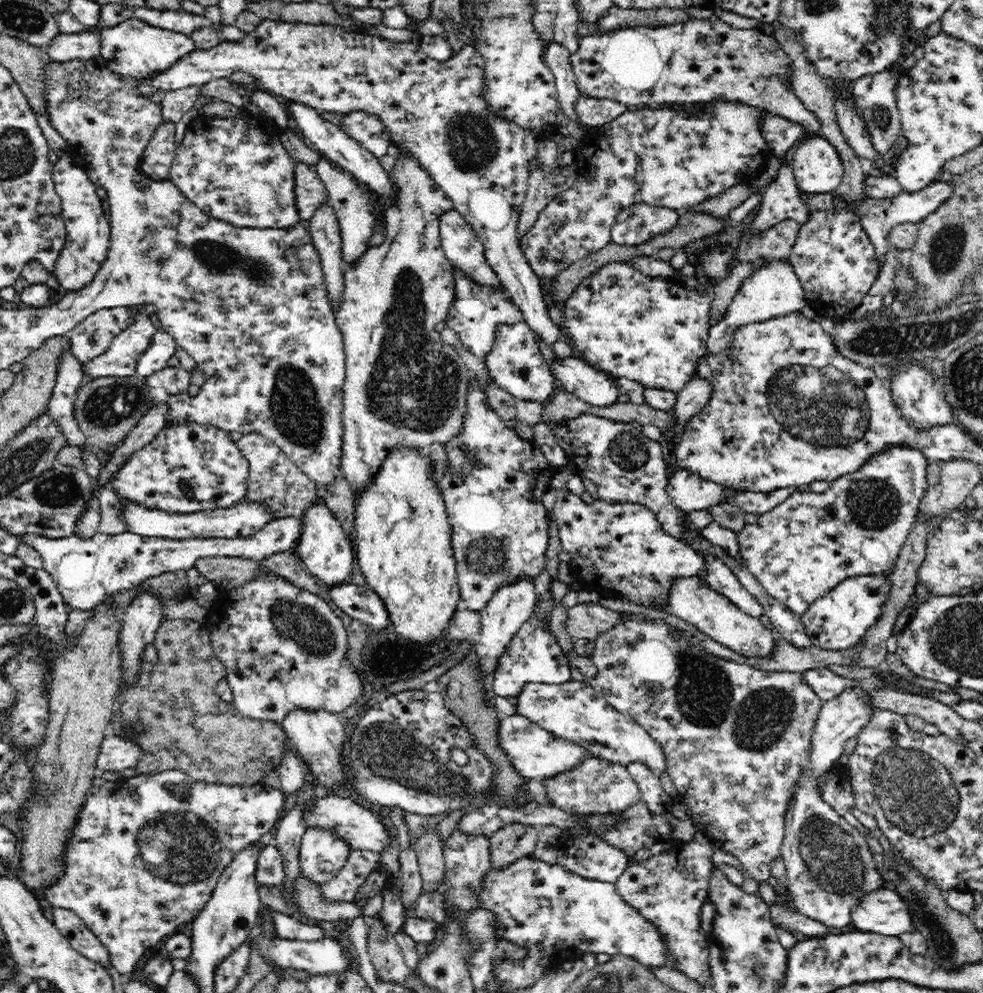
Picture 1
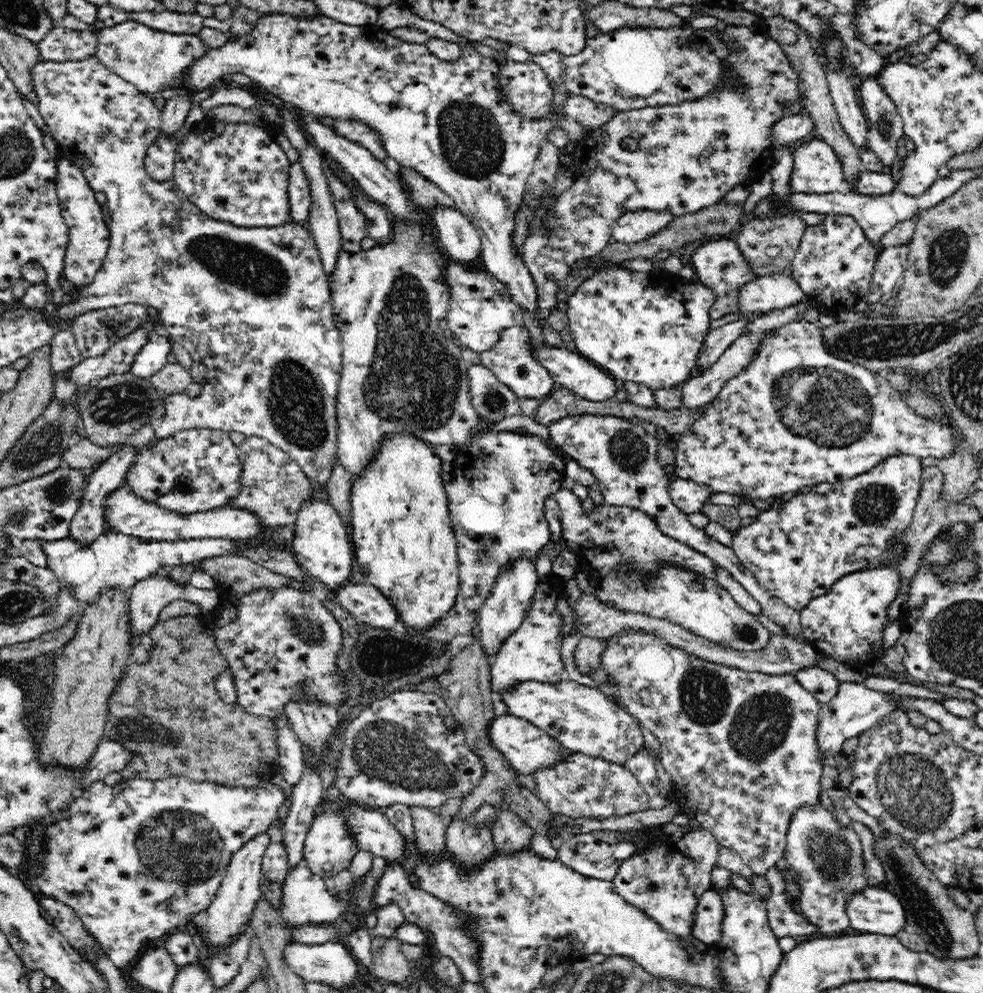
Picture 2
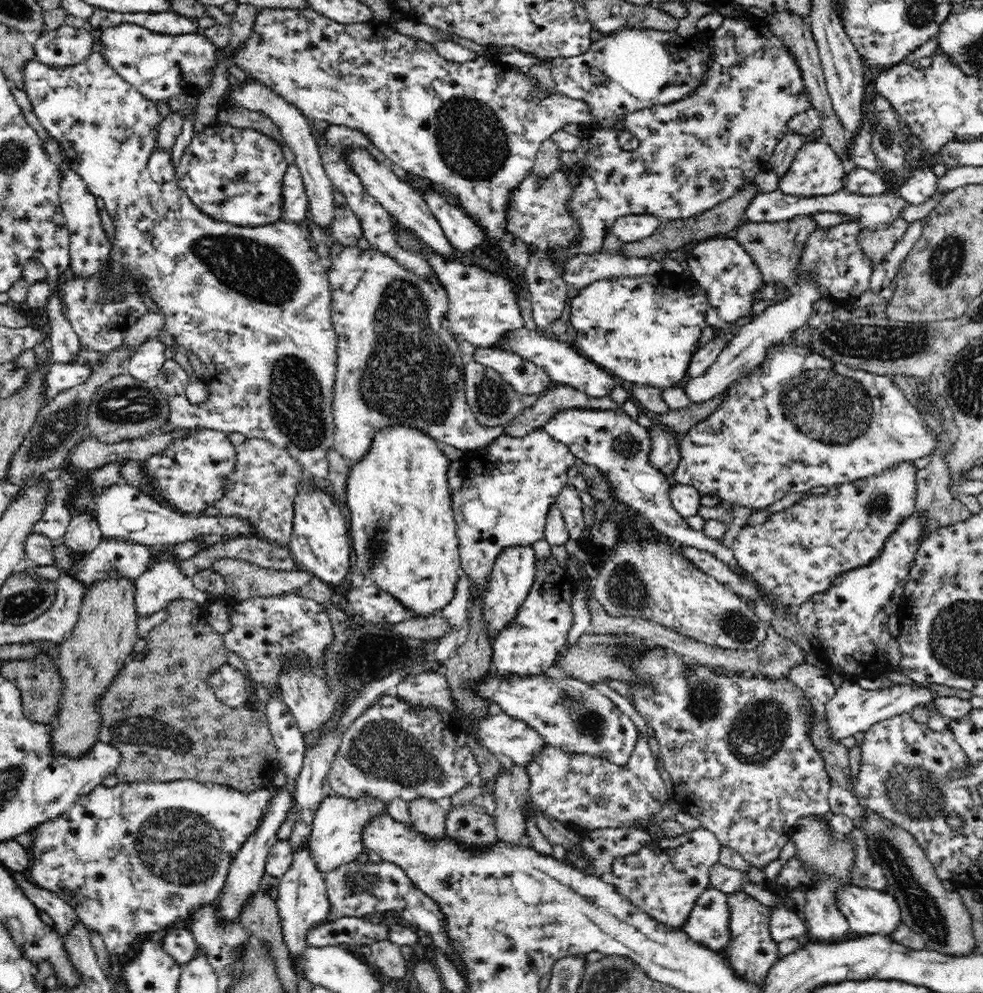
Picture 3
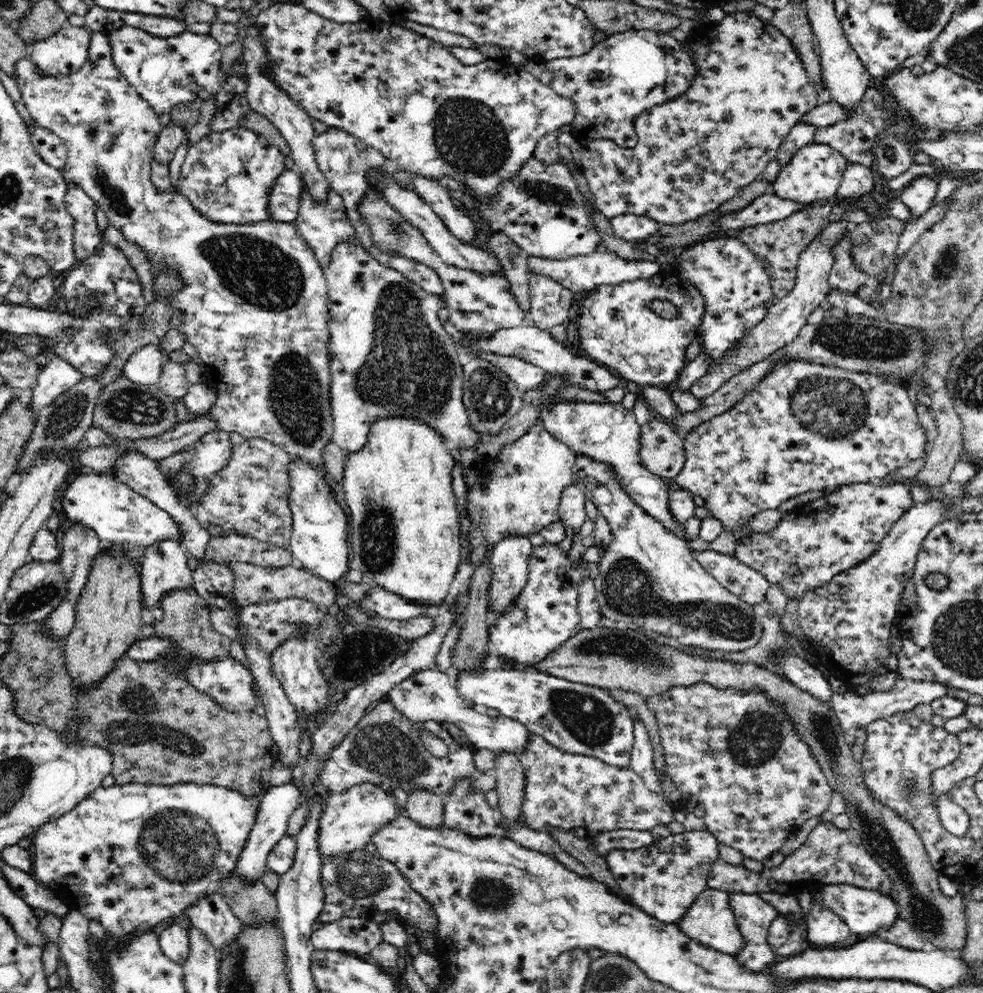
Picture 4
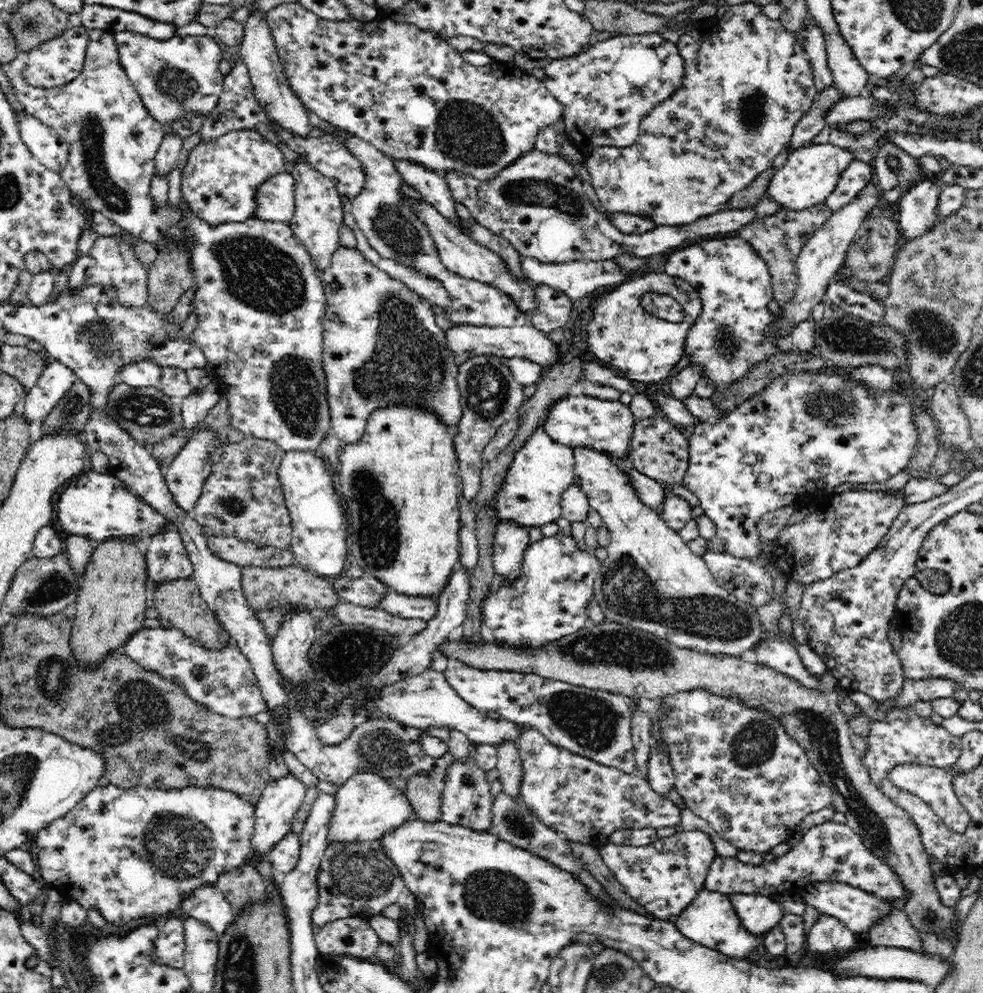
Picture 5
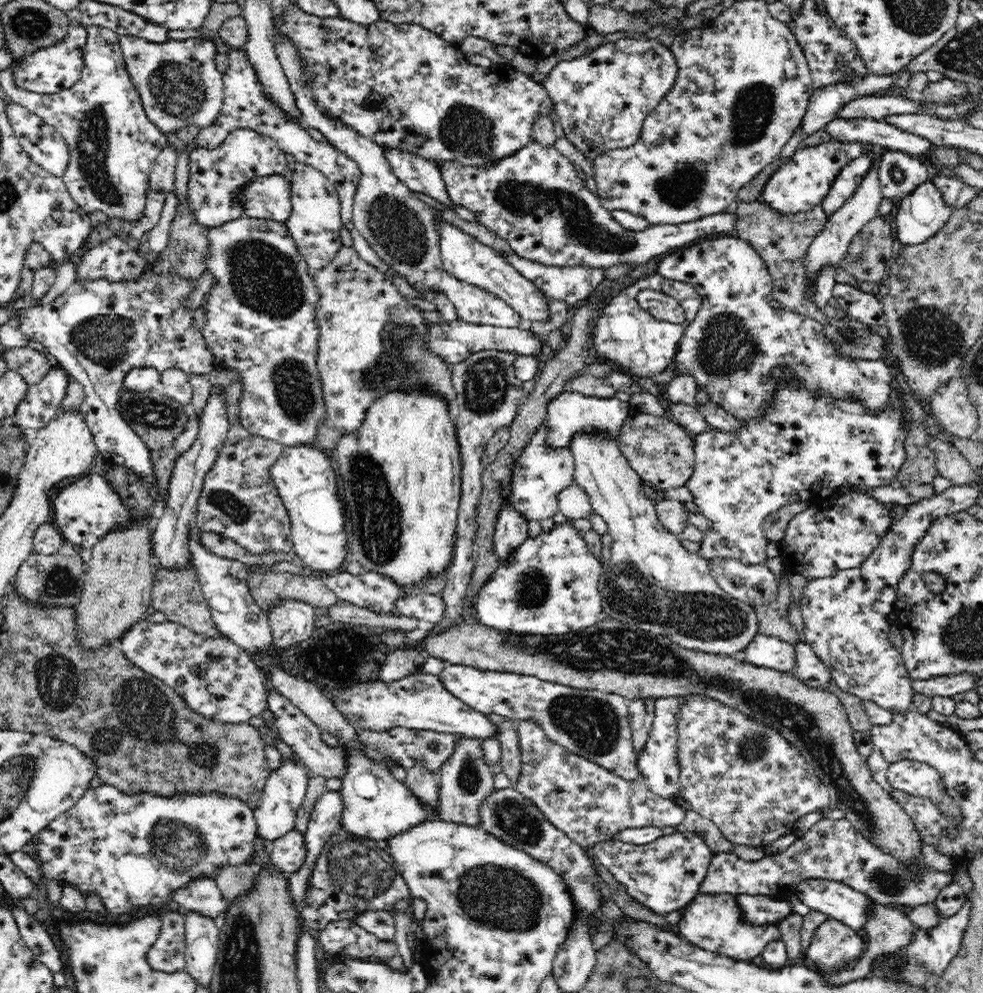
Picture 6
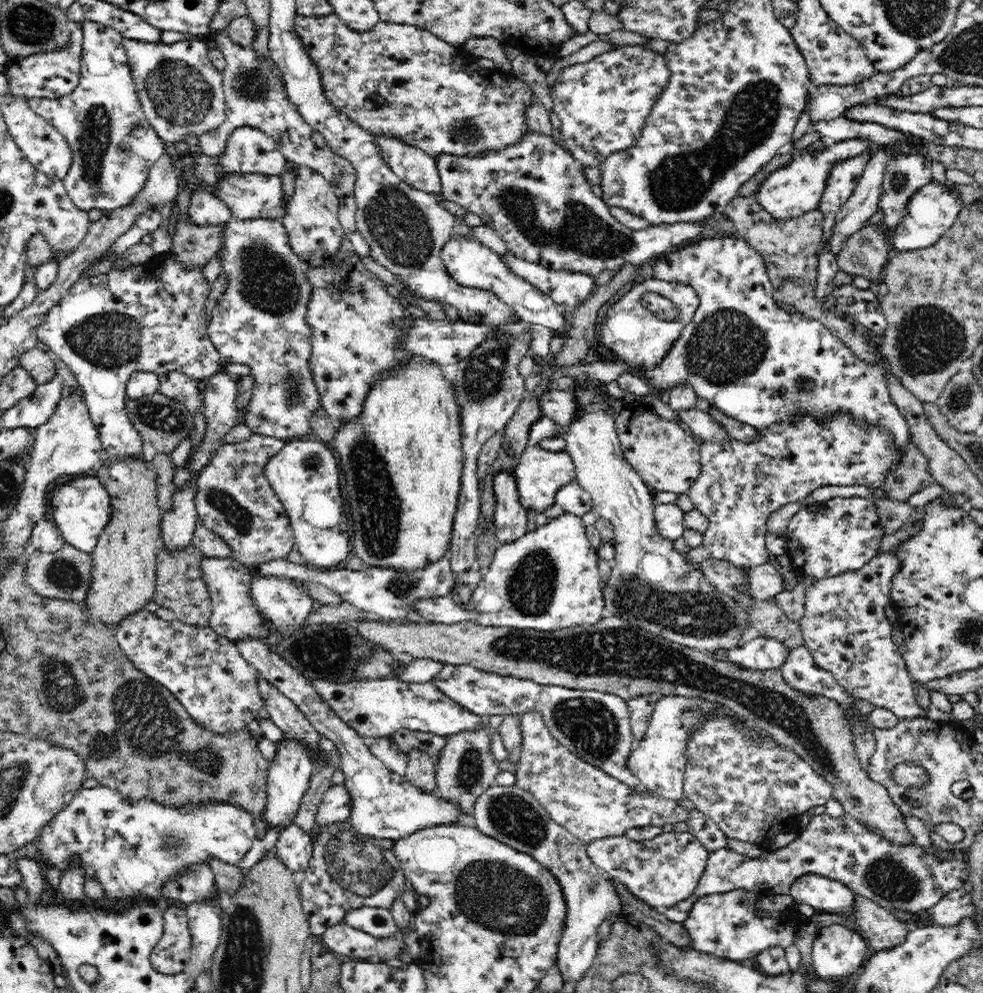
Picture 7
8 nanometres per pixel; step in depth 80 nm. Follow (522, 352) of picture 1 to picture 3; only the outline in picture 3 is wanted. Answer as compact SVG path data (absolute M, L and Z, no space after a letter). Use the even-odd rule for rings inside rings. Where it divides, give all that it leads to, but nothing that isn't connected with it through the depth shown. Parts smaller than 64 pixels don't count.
M500 345L476 349L473 360L493 368L518 396L532 394L536 398L544 394L552 382L547 372L539 365L524 358L514 349L500 347Z

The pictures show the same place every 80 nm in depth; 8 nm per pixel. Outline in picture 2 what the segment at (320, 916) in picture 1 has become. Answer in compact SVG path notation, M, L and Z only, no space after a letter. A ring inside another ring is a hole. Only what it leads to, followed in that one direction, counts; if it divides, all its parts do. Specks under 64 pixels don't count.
M304 861L289 870L286 880L281 885L283 896L279 914L286 929L327 924L331 921L339 922L348 917L348 903L336 901L327 890L325 880L310 872L309 866Z

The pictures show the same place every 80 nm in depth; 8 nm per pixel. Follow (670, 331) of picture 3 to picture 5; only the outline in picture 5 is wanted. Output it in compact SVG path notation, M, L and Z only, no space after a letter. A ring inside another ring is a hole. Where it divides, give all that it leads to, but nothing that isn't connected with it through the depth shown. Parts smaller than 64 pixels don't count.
M648 273L632 280L626 280L616 287L616 290L604 294L602 300L596 300L592 306L592 320L586 328L588 344L592 354L618 368L624 376L632 381L658 383L670 374L674 364L682 358L686 340L696 319L703 311L703 301L698 291L685 280L668 276L664 273ZM646 292L669 294L683 307L683 321L672 323L651 315L640 306L640 299Z

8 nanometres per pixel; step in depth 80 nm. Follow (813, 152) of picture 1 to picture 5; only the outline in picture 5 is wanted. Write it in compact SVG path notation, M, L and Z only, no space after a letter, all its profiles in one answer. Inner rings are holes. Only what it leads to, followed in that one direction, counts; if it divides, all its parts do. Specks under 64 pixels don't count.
M830 143L808 145L794 149L786 162L774 172L766 197L778 201L784 210L806 210L810 206L824 203L836 190L840 175L854 160L854 153Z

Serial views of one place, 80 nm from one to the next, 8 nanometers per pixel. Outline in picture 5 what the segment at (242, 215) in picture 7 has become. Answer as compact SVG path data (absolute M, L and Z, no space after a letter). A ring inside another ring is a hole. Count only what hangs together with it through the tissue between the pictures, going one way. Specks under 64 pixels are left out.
M285 170L273 176L267 183L264 183L258 192L258 212L254 218L287 223L295 215L295 192L296 182L294 177Z

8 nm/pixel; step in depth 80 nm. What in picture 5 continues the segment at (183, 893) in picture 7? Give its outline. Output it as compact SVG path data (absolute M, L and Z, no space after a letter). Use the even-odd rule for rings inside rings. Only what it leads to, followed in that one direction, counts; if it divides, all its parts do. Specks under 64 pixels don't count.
M215 886L203 887L193 893L183 903L182 912L184 917L192 917L206 924L219 937L234 922L236 914L222 892Z

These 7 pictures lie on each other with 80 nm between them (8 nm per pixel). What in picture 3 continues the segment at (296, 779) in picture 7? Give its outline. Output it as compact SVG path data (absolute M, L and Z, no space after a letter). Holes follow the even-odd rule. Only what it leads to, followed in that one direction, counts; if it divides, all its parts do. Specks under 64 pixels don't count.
M290 785L278 788L277 792L274 800L270 802L270 808L268 808L260 827L248 837L242 848L233 856L225 886L222 888L216 908L214 908L215 918L224 927L240 924L239 920L243 916L243 912L251 903L251 900L260 892L260 881L266 874L265 861L268 859L268 852L270 852L271 846L278 841L278 835L276 835L278 828L287 818L287 814L292 810L294 803Z

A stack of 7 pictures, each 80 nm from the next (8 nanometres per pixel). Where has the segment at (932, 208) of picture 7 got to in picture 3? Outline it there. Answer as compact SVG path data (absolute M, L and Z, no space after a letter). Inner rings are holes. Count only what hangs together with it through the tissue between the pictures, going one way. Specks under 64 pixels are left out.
M916 168L906 180L906 184L900 186L899 195L910 201L912 206L920 206L934 196L937 180L936 176L932 176L930 168Z

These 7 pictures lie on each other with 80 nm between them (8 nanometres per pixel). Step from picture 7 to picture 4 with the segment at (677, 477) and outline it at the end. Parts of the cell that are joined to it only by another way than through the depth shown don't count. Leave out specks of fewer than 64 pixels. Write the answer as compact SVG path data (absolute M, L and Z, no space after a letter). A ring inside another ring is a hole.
M651 419L640 426L640 463L660 478L676 478L685 464L685 441L668 422Z

